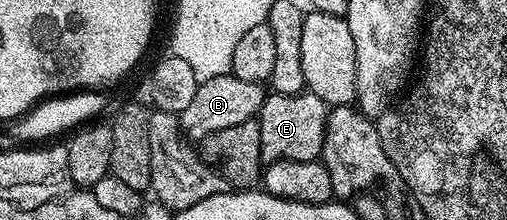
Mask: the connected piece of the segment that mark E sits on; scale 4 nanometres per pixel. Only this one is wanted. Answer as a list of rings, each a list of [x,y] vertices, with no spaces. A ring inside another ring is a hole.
[[[307,92],[303,94],[269,93],[258,115],[262,136],[262,163],[277,162],[283,158],[317,161],[324,147],[329,109],[318,96]]]

